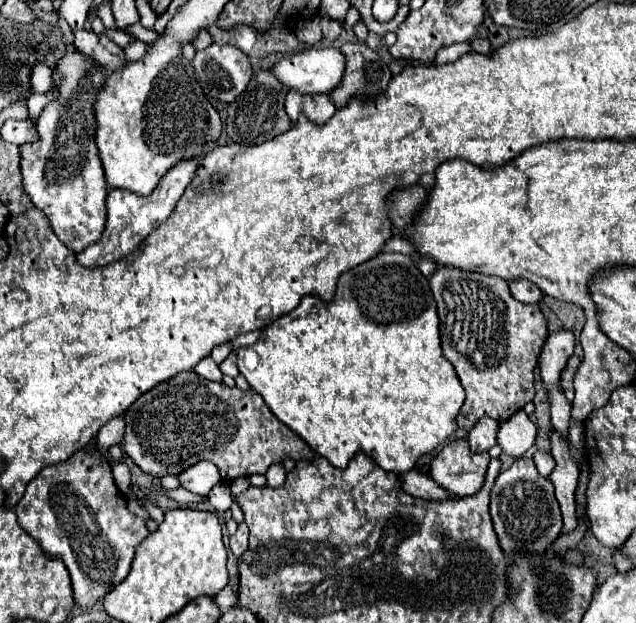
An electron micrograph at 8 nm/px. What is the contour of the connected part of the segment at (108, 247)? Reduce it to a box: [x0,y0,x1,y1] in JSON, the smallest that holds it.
[77,158,199,268]

